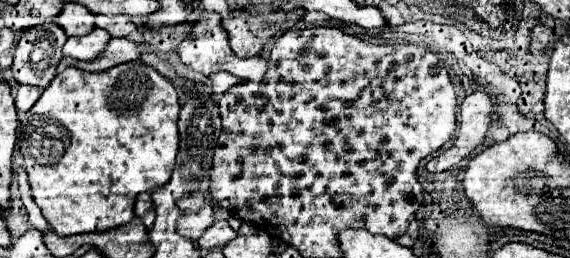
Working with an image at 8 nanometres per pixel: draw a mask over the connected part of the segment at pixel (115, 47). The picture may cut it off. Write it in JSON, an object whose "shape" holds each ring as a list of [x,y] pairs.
{"shape":[[[112,38],[108,40],[106,44],[106,50],[102,52],[102,56],[90,60],[90,62],[80,62],[80,60],[74,60],[74,58],[68,58],[68,56],[62,56],[62,64],[64,66],[76,66],[80,70],[86,70],[86,72],[98,72],[98,70],[108,70],[116,64],[122,64],[122,62],[130,62],[130,60],[136,60],[140,58],[140,46],[126,40],[126,38]]]}

